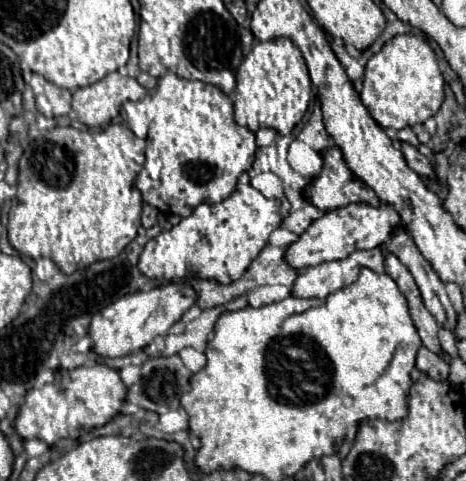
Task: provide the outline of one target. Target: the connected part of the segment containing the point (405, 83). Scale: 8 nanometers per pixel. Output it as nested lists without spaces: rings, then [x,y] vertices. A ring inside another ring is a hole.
[[[401,34],[391,38],[365,66],[361,102],[381,128],[409,128],[435,116],[445,100],[445,80],[425,38]]]

